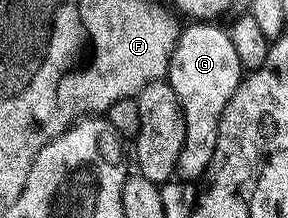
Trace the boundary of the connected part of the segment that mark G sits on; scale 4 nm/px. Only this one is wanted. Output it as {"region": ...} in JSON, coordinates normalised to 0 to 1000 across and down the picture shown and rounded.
{"region":[[[663,101],[625,142],[622,183],[594,252],[573,367],[594,385],[639,541],[639,661],[628,670],[618,803],[653,835],[677,835],[715,794],[726,743],[740,725],[740,688],[753,688],[753,615],[767,523],[781,523],[781,486],[795,486],[795,450],[823,413],[830,372],[851,344],[844,289],[823,266],[823,225],[809,211],[809,174],[785,124],[760,101]]]}

